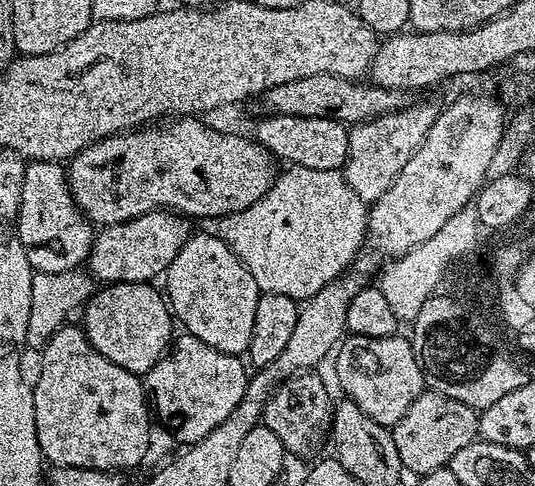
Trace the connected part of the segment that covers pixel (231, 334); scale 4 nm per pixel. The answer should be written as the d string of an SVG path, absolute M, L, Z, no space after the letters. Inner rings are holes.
M201 232L190 235L189 240L183 246L183 250L179 250L179 254L175 254L175 258L171 262L168 272L164 273L163 281L165 280L164 291L167 293L167 303L176 319L179 321L188 335L199 338L199 342L207 342L207 346L215 346L215 350L219 350L223 354L231 354L232 356L241 356L248 353L251 346L251 330L255 330L255 306L259 306L259 298L263 295L261 287L255 282L255 278L251 274L251 270L247 270L247 266L243 266L243 262L237 255L221 239L220 235L213 234L208 236L207 233Z

